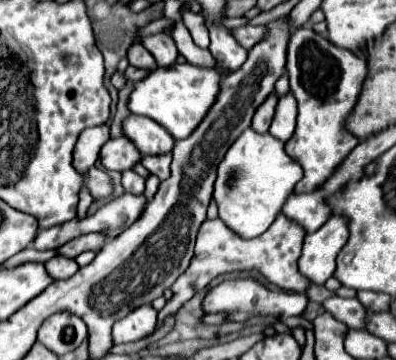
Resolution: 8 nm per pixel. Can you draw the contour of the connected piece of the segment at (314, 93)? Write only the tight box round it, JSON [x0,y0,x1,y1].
[285,28,367,192]

